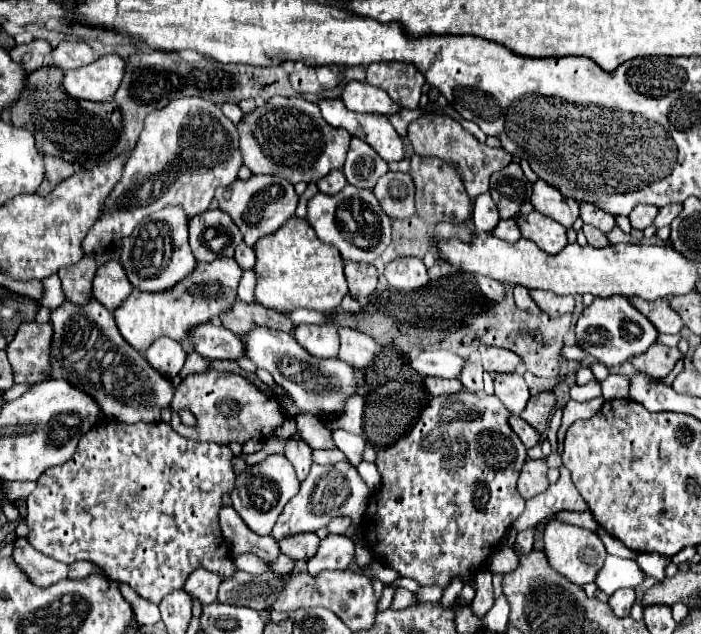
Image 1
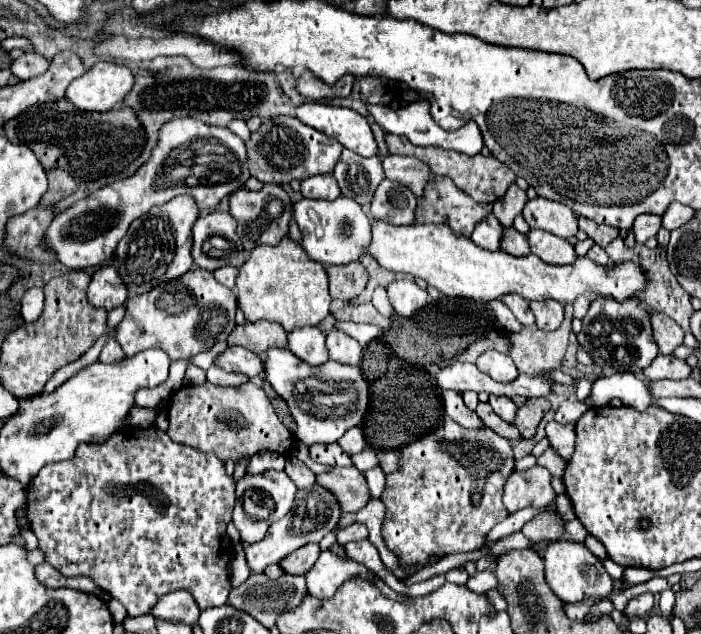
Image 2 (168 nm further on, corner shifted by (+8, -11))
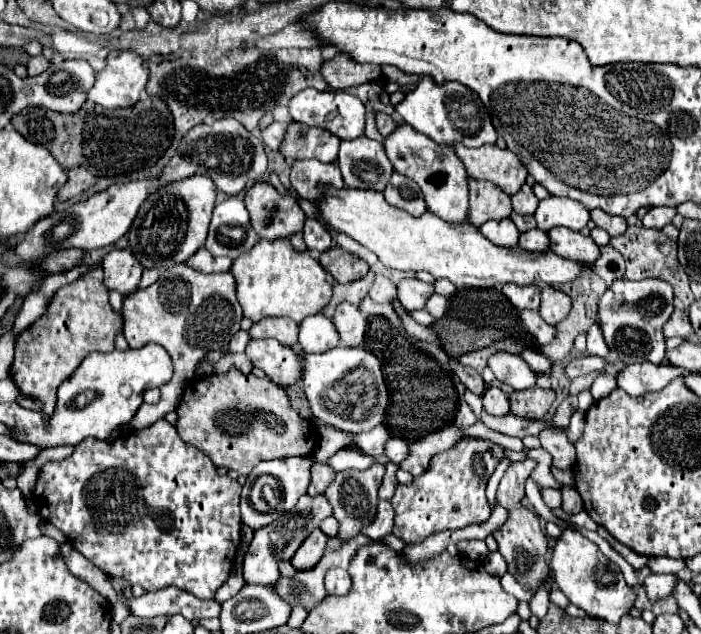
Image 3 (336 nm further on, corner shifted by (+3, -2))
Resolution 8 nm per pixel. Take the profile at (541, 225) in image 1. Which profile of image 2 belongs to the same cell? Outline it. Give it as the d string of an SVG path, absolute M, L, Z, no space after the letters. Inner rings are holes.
M529 230L527 240L531 252L547 264L563 266L563 264L571 264L577 258L573 246L567 240L557 238L545 230Z

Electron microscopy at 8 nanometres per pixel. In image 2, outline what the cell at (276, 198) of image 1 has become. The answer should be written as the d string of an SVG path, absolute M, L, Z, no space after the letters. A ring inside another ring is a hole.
M265 184L259 192L251 192L247 188L239 188L237 192L233 192L233 196L229 196L229 214L237 220L237 236L241 238L243 246L247 246L249 250L253 250L255 246L261 246L261 244L277 246L281 242L281 238L287 236L287 230L289 230L291 198L277 184ZM273 202L279 202L277 218L275 218L275 214L269 214L269 206Z

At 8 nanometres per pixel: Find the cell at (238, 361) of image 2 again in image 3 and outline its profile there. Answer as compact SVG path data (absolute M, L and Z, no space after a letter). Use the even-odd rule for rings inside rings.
M254 339L250 341L248 349L246 349L248 357L252 359L254 367L264 369L264 373L280 387L290 387L290 385L298 385L302 379L302 353L296 353L290 347L280 345L276 339Z

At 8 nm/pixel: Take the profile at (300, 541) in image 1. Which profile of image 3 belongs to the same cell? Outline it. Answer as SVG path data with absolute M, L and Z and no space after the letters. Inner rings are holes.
M320 529L310 533L306 537L306 541L302 543L302 547L296 551L294 559L290 561L294 565L294 569L296 571L310 571L310 567L314 567L322 559L324 549L326 549L326 541L328 541L328 537Z

